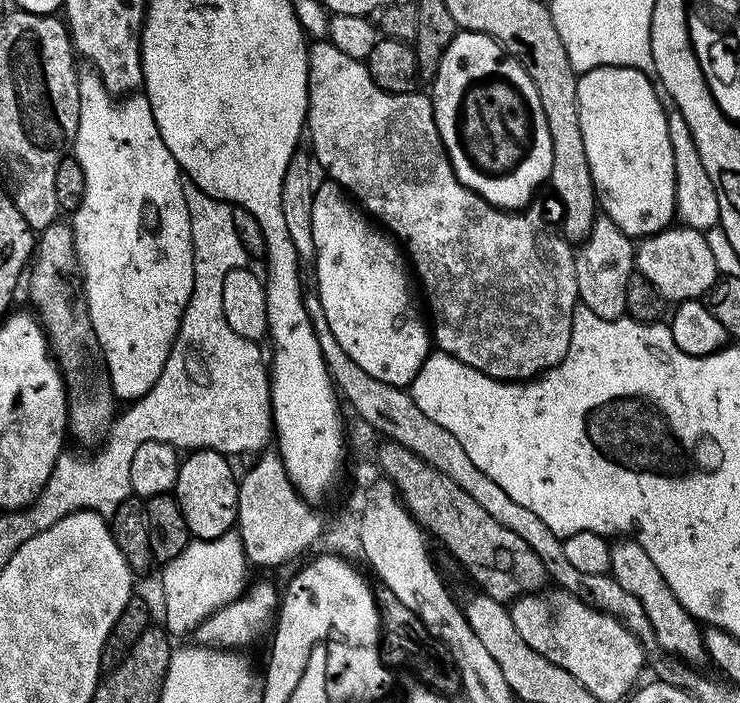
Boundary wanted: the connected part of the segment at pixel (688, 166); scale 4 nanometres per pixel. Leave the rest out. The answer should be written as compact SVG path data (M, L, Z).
M655 79L652 84L654 94L658 94L658 102L662 102L662 110L666 114L666 130L670 130L670 150L674 150L675 219L685 228L707 233L708 228L715 229L720 222L718 190L714 190L714 182L710 182L710 174L706 174L706 166L702 166L702 154L698 154L694 134L690 134L690 126L686 126L686 118L682 118L682 110L678 110L678 102L674 102L674 94L666 90L661 80Z

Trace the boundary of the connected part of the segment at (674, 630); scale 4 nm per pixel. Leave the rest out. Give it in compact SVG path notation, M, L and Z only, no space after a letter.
M620 538L612 544L610 550L610 575L629 594L634 594L638 602L642 602L642 610L646 610L646 618L650 618L650 626L654 626L656 644L669 652L671 656L678 656L691 666L700 666L708 660L708 651L704 648L704 633L701 625L684 609L682 602L674 598L674 590L666 586L666 578L662 578L658 566L638 542L631 538Z

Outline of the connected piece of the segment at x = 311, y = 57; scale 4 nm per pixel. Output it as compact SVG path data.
M320 38L308 50L308 118L306 121L307 135L312 135L311 155L315 163L324 167L324 176L339 184L345 193L373 221L379 222L403 247L406 249L407 259L414 269L415 279L424 287L428 295L428 308L432 311L430 316L430 340L439 351L458 358L458 362L466 362L474 370L486 374L495 380L509 382L523 382L534 380L544 375L549 368L557 368L566 358L570 350L570 338L572 337L572 323L574 322L574 310L578 307L580 295L578 294L578 278L576 277L576 254L573 245L554 227L551 228L542 217L532 210L509 210L495 208L486 198L482 198L474 190L470 190L461 184L454 174L452 163L448 157L448 151L444 149L442 138L438 134L438 126L434 118L432 101L420 90L410 92L387 92L382 90L374 82L367 63L363 60L355 60L342 54L338 46L334 46L327 38Z

